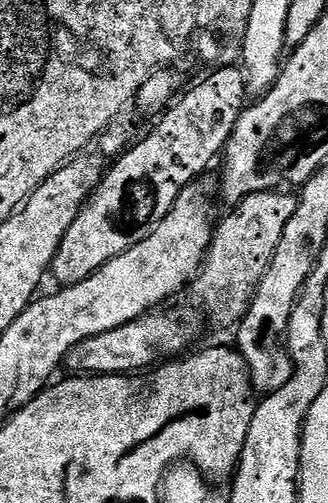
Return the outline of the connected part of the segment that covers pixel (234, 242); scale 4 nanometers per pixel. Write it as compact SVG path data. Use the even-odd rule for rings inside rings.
M288 190L259 192L250 194L240 204L231 209L228 217L221 219L212 236L212 245L208 247L208 255L195 280L190 285L190 293L204 307L204 312L216 324L239 325L243 320L252 300L256 297L258 286L274 258L274 250L278 250L278 242L282 242L282 234L286 230L286 222L294 215L298 203L297 197Z

